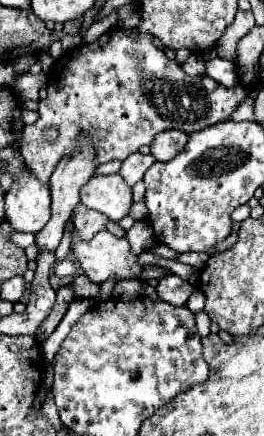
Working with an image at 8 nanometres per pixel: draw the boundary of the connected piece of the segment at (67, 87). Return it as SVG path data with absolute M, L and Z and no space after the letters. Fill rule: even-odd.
M118 26L104 32L96 42L68 50L60 60L56 60L48 72L46 88L48 88L48 98L40 102L38 120L24 128L24 138L20 148L26 168L44 184L48 184L58 162L64 160L66 156L72 156L80 148L80 136L86 136L86 140L92 144L96 166L110 160L124 160L132 152L138 152L142 144L150 146L154 136L164 130L182 130L186 134L192 134L216 122L228 120L232 110L248 94L246 88L242 88L240 84L236 88L226 88L208 76L196 76L196 78L188 76L180 68L180 64L170 60L164 54L164 50L154 44L152 34L146 32L130 34ZM46 128L58 128L60 136L56 142L44 140L42 132Z

